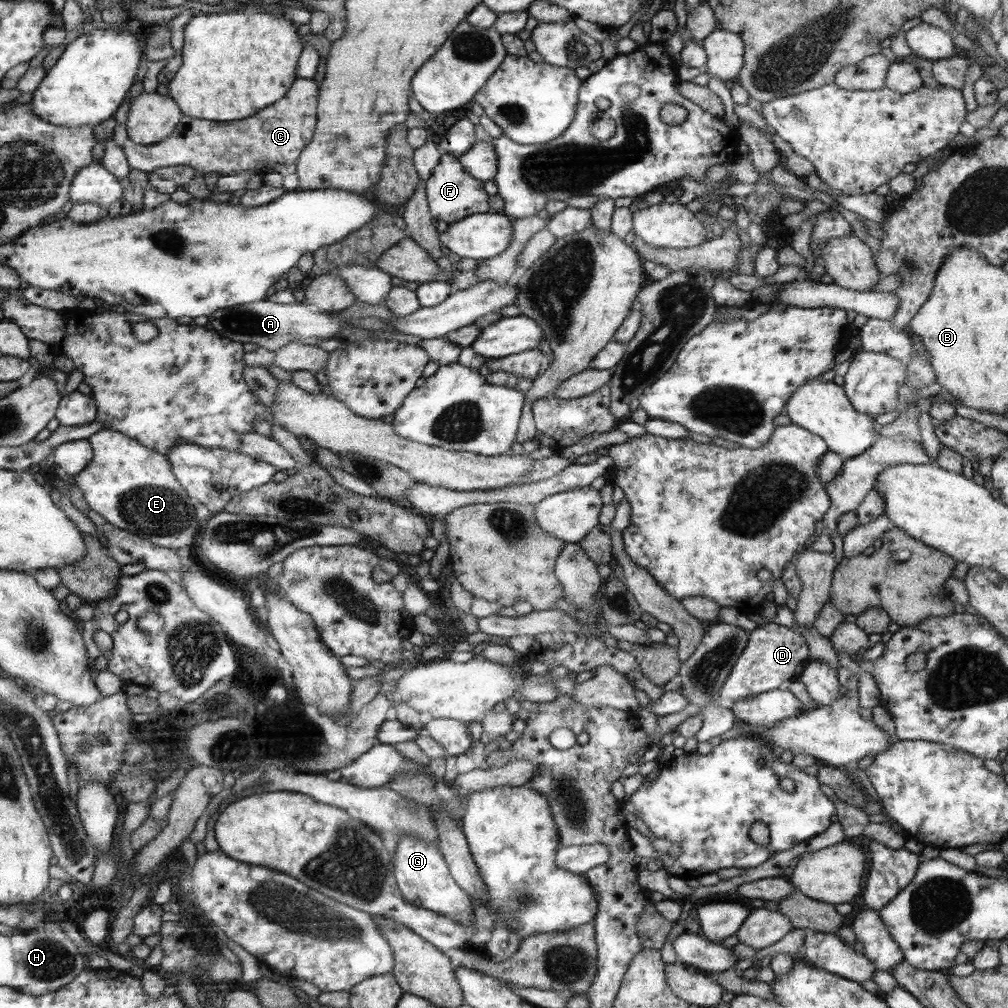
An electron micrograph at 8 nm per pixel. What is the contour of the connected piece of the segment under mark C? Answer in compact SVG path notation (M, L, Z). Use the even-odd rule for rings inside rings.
M298 76L284 98L253 117L218 122L184 115L171 137L155 146L134 143L128 139L122 151L131 169L148 174L166 166L182 165L202 174L216 172L219 175L232 175L254 171L260 176L278 173L285 177L296 173L300 155L316 133L319 92L320 87L314 78Z

